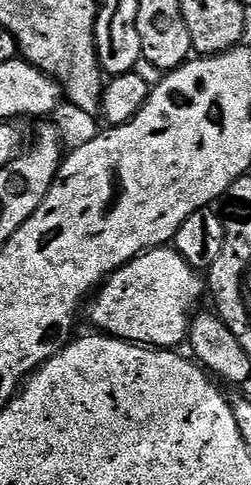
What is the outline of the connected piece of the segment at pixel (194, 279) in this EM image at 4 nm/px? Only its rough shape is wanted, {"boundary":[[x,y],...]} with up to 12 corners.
{"boundary":[[173,246],[118,269],[89,305],[99,333],[187,339],[204,280]]}

